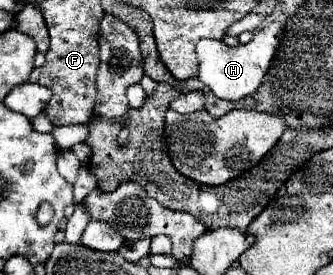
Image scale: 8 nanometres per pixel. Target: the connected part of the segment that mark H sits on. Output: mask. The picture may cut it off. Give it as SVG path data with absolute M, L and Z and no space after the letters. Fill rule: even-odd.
M291 16L283 22L269 22L265 28L257 30L253 34L253 40L245 46L227 46L223 40L199 40L197 42L197 60L199 60L199 74L197 78L209 86L209 90L217 96L217 98L223 98L223 100L241 100L243 96L249 96L253 94L265 74L269 72L269 66L273 62L273 56L277 52L277 46L281 44L281 38L283 38L283 32L287 28L287 22L291 20Z

